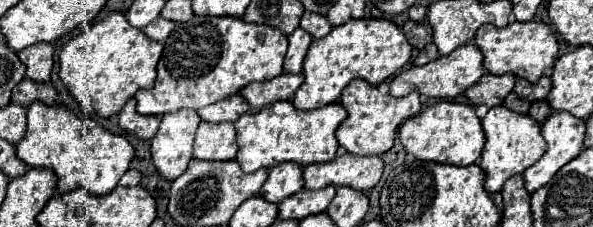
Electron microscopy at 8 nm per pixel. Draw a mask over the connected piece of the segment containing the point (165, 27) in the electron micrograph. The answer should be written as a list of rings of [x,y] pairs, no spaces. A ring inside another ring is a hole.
[[[158,17],[158,19],[154,19],[150,25],[146,25],[142,31],[144,31],[144,35],[146,35],[148,39],[164,41],[164,39],[168,37],[168,33],[172,31],[172,27],[174,27],[172,21],[166,21],[166,19]]]

